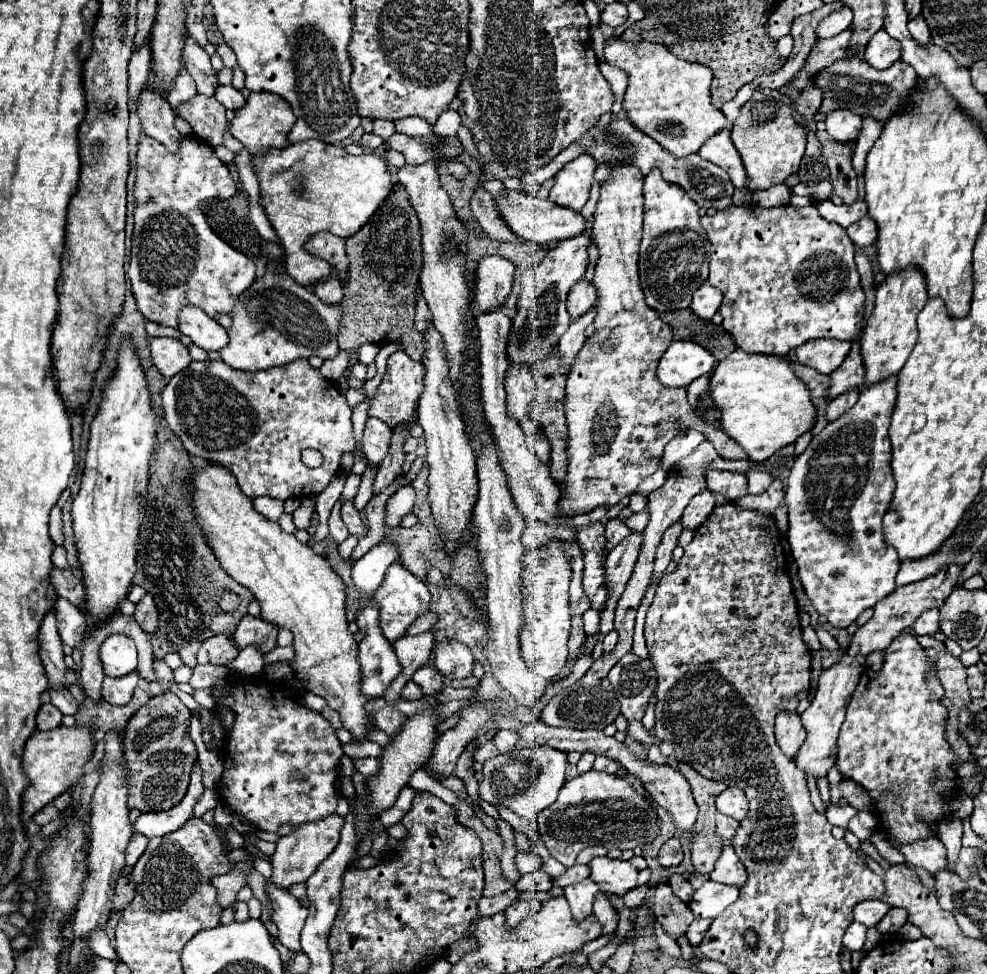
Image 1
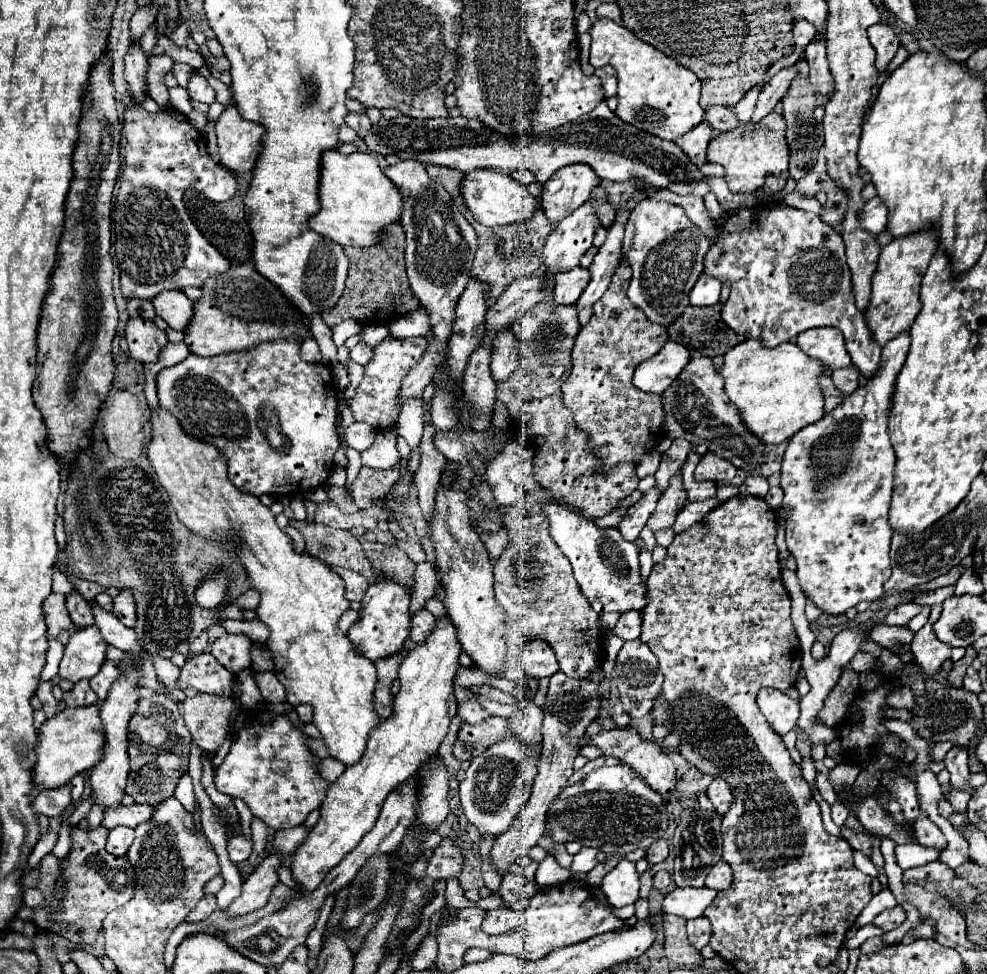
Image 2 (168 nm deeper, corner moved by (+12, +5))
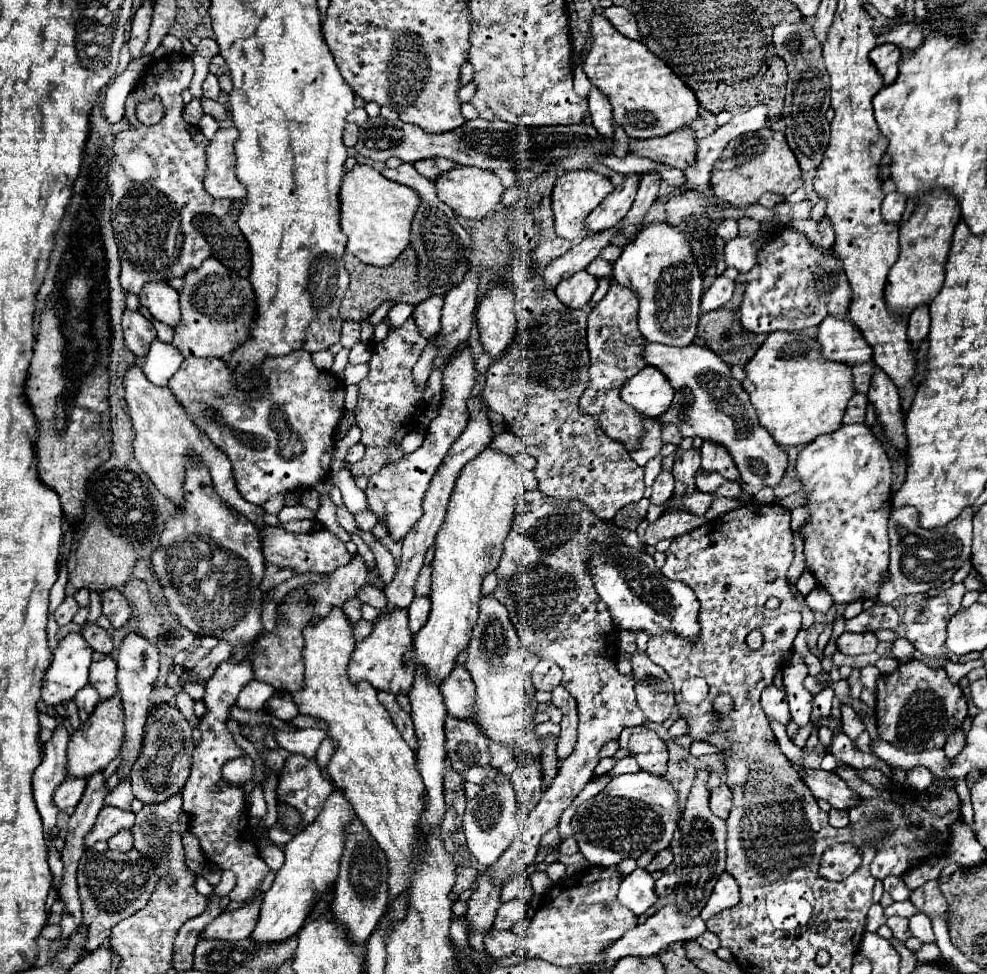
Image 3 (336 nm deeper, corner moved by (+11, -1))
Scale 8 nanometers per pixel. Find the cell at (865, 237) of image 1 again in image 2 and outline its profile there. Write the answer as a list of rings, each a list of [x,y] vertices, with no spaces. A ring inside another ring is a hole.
[[[873,198],[865,204],[865,208],[861,210],[861,226],[871,232],[871,234],[881,234],[885,230],[885,222],[887,222],[887,210],[885,204],[881,202],[881,198]]]

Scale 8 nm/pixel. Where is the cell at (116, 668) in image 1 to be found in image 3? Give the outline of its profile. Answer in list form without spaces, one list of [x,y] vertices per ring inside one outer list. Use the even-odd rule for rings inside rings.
[[[68,634],[58,642],[42,684],[42,700],[50,706],[72,700],[88,684],[88,668],[94,650],[80,634]]]

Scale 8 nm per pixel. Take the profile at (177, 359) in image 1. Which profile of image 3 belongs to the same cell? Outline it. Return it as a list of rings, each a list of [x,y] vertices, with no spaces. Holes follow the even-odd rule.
[[[126,310],[122,316],[122,328],[124,328],[124,342],[128,350],[140,360],[146,358],[150,344],[158,338],[152,322],[146,320],[140,312]]]

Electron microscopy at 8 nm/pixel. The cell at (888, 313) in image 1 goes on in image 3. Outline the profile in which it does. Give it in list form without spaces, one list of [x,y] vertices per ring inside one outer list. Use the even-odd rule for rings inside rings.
[[[930,192],[910,220],[900,228],[900,254],[896,264],[888,272],[884,286],[884,300],[892,314],[908,318],[920,304],[928,304],[938,294],[942,286],[942,260],[946,260],[946,250],[950,248],[950,236],[958,224],[958,202],[946,192]]]

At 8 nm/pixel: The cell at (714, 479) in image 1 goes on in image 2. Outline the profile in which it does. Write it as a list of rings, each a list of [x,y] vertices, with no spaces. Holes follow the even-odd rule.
[[[707,452],[701,458],[701,462],[697,464],[695,478],[697,480],[711,480],[717,484],[731,484],[735,472],[737,472],[737,468],[729,460],[717,458],[713,452]]]

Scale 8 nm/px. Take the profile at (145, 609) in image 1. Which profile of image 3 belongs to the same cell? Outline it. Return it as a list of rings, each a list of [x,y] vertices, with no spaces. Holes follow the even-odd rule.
[[[106,590],[102,592],[102,614],[108,616],[114,628],[122,628],[130,620],[132,608],[118,590]]]

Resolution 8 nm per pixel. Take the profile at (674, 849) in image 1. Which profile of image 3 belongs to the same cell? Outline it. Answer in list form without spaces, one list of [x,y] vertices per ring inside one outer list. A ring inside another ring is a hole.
[[[662,850],[662,852],[658,852],[658,854],[652,858],[652,862],[646,866],[646,870],[648,870],[648,872],[664,870],[670,862],[672,862],[672,852],[670,852],[670,850]]]

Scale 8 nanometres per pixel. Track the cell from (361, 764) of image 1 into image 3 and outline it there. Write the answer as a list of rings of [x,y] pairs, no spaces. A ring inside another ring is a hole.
[[[320,728],[312,730],[294,730],[294,732],[280,732],[276,730],[276,740],[280,746],[290,750],[292,754],[302,754],[306,758],[314,758],[318,752],[318,744],[324,740],[326,732]]]

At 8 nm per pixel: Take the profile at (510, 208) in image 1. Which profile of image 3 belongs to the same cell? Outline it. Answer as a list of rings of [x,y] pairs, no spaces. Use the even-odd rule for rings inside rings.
[[[456,166],[454,170],[442,174],[434,182],[438,188],[440,200],[446,202],[458,216],[464,216],[468,220],[484,220],[484,218],[494,218],[498,214],[498,206],[500,206],[500,198],[504,194],[504,186],[500,184],[500,178],[494,172],[488,172],[482,168]]]

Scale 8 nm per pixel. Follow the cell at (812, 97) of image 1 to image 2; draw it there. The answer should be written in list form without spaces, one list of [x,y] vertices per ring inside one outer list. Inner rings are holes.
[[[801,56],[797,60],[797,74],[787,90],[787,94],[781,100],[783,104],[783,118],[787,122],[787,144],[791,150],[791,162],[789,162],[789,174],[795,180],[801,180],[817,162],[819,148],[823,146],[823,130],[821,122],[815,120],[815,102],[813,102],[813,90],[809,90],[809,66],[807,60]]]

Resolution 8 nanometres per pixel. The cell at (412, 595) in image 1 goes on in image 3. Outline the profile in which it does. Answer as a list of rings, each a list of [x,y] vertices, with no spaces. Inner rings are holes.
[[[384,608],[380,612],[380,616],[372,622],[370,636],[366,636],[362,642],[358,642],[352,652],[352,658],[348,664],[348,678],[352,682],[366,680],[374,688],[388,690],[392,694],[410,692],[410,688],[414,684],[414,674],[410,672],[410,668],[406,668],[404,654],[410,650],[412,632],[408,630],[406,616],[408,616],[406,608],[394,608],[394,610]]]

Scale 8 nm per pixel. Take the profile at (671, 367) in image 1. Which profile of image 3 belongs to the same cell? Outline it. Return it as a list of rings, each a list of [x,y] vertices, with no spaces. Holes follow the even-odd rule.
[[[644,366],[622,388],[622,400],[648,418],[664,414],[672,402],[674,390],[668,378],[654,366]]]

